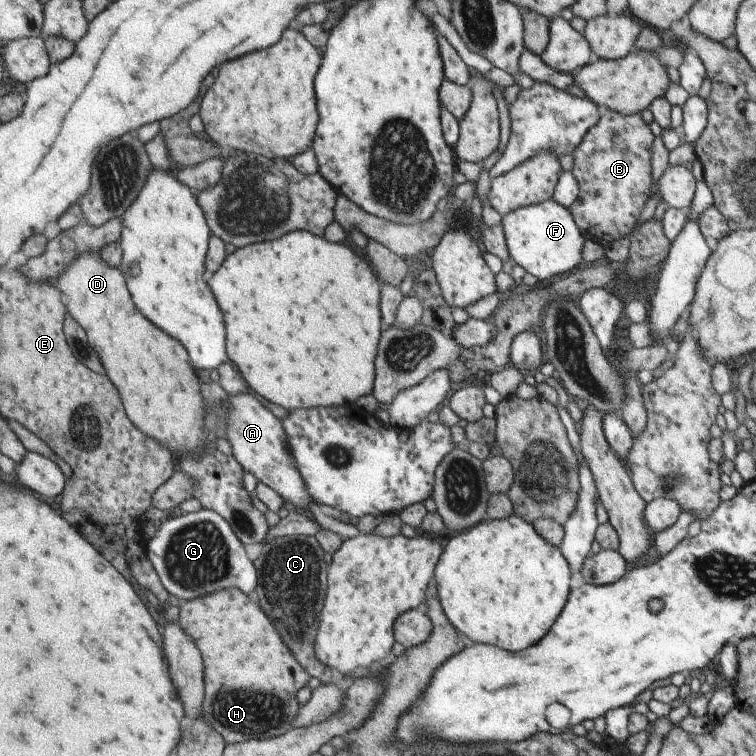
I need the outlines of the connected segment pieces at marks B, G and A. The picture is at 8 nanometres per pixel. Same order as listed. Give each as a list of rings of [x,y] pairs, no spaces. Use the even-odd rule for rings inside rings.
[[[601,107],[599,122],[573,153],[574,168],[571,172],[577,178],[580,194],[569,210],[585,239],[610,247],[632,232],[631,226],[635,226],[640,218],[637,214],[652,192],[652,182],[649,182],[651,140],[653,136],[647,123],[639,118],[639,113],[623,116]]]
[[[203,508],[190,514],[176,513],[171,518],[167,518],[160,526],[158,534],[148,540],[146,554],[159,574],[165,589],[180,601],[189,601],[232,587],[240,589],[247,595],[253,595],[251,590],[255,590],[259,584],[258,568],[245,554],[245,546],[237,537],[235,530],[223,516],[208,509]]]
[[[253,394],[230,396],[232,412],[228,416],[228,442],[232,446],[233,455],[243,469],[266,486],[273,488],[285,501],[291,503],[296,510],[308,512],[316,501],[309,493],[308,484],[297,467],[296,458],[291,452],[288,432],[284,422],[267,410]]]

